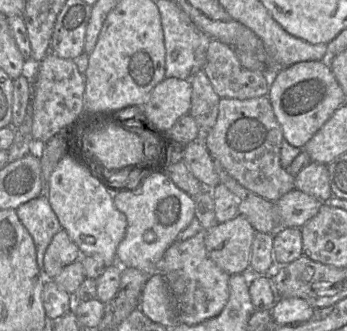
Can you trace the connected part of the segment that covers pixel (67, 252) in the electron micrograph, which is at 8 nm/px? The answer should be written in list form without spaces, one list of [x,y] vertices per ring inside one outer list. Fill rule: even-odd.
[[[63,229],[58,231],[50,241],[44,254],[43,275],[53,279],[65,266],[81,259],[81,251]]]

